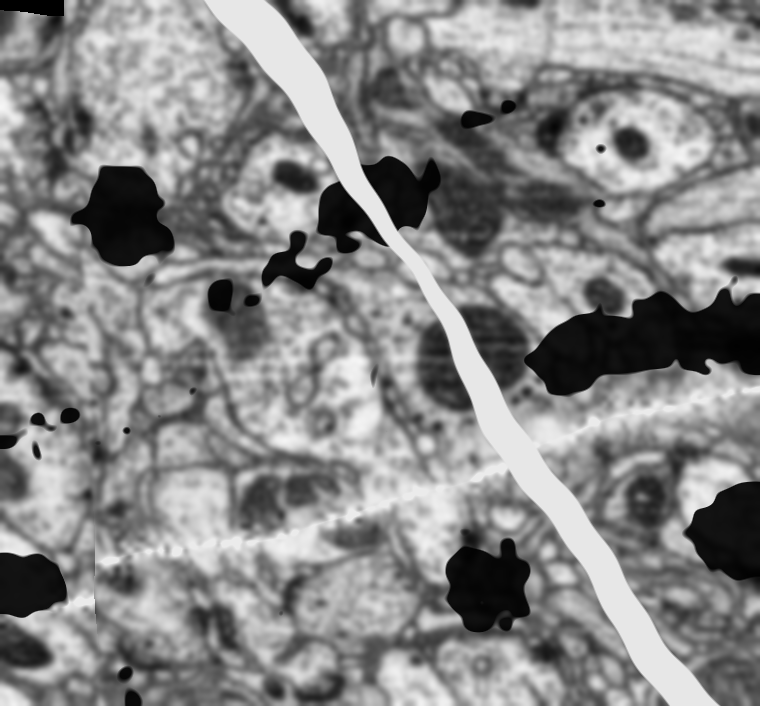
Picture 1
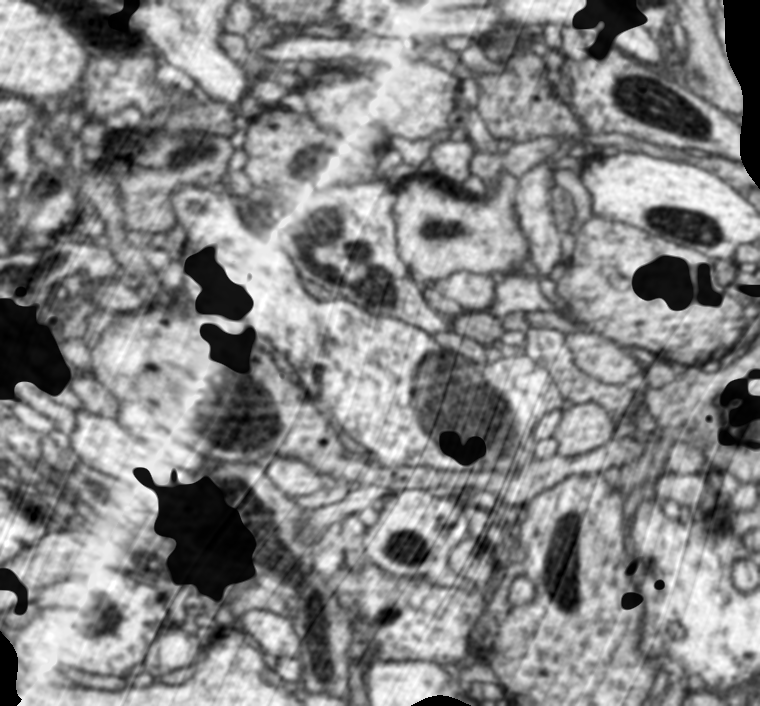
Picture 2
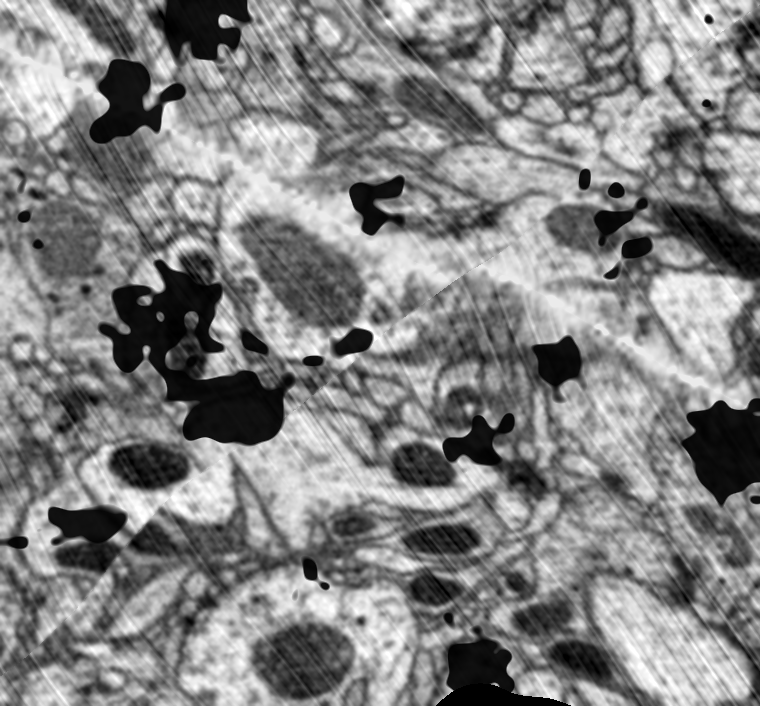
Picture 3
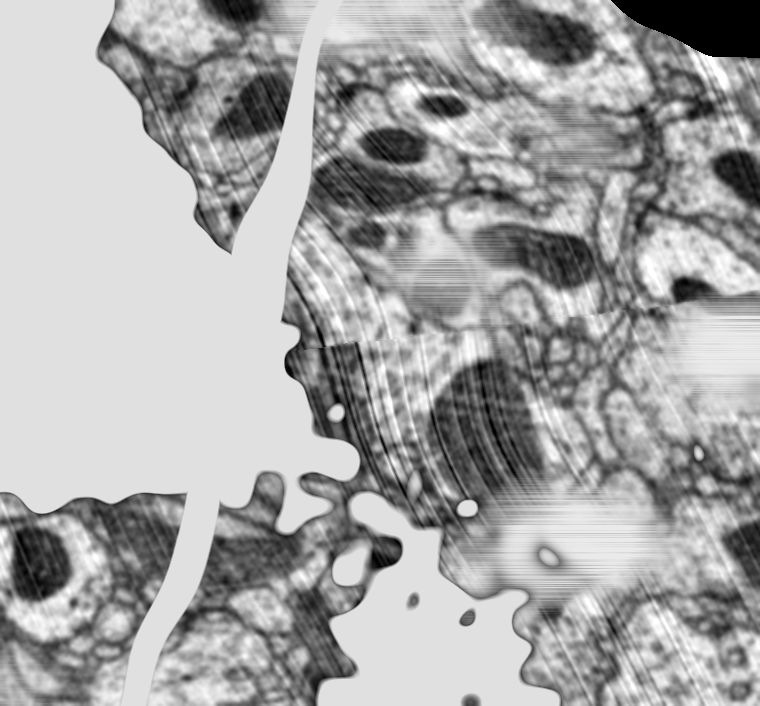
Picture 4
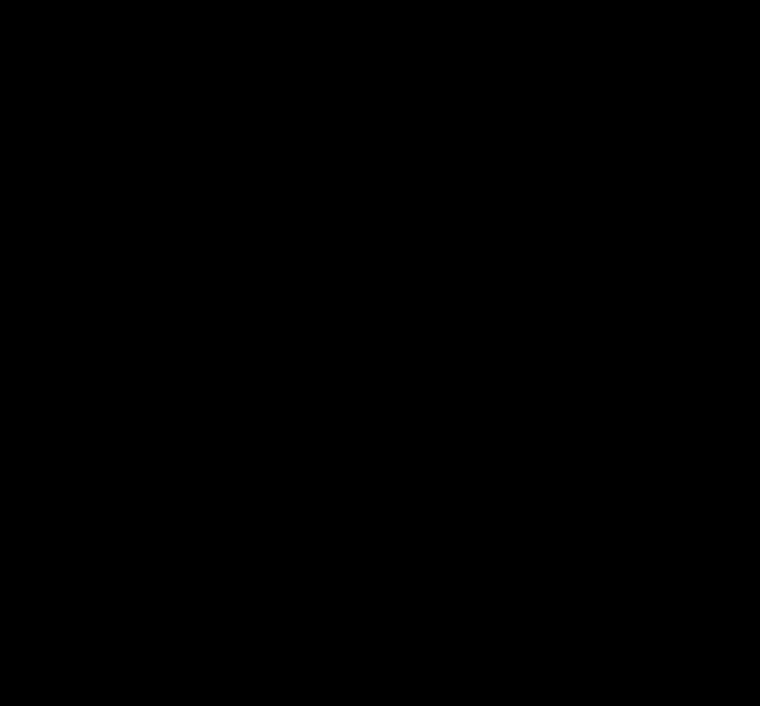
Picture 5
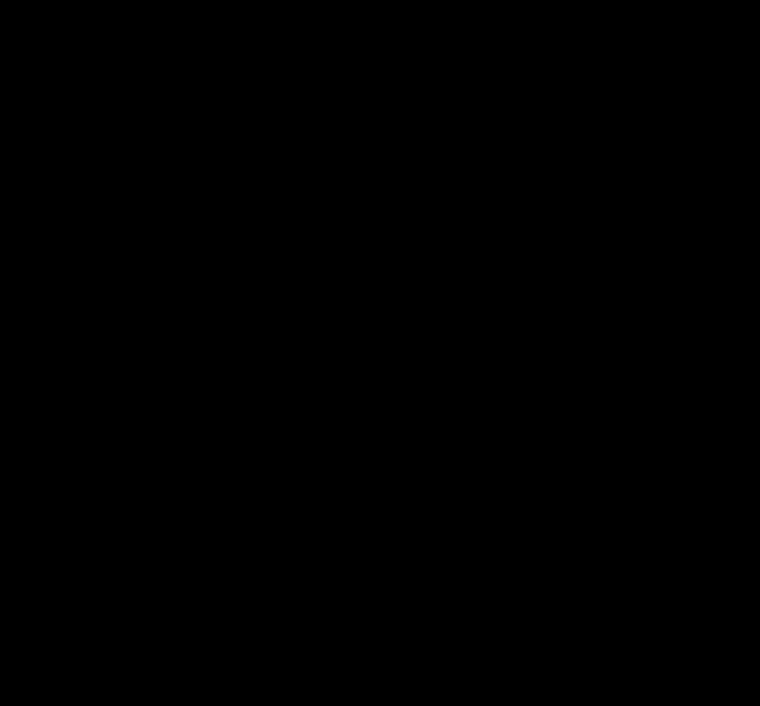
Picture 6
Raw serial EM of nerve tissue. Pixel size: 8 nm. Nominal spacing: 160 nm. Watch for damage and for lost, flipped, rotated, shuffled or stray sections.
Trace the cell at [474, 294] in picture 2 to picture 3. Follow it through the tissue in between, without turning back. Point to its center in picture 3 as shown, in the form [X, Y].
[361, 439]

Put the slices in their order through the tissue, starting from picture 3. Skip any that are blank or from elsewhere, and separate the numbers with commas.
3, 4, 2, 1

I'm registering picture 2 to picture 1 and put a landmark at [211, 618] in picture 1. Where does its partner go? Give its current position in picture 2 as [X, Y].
[462, 107]

